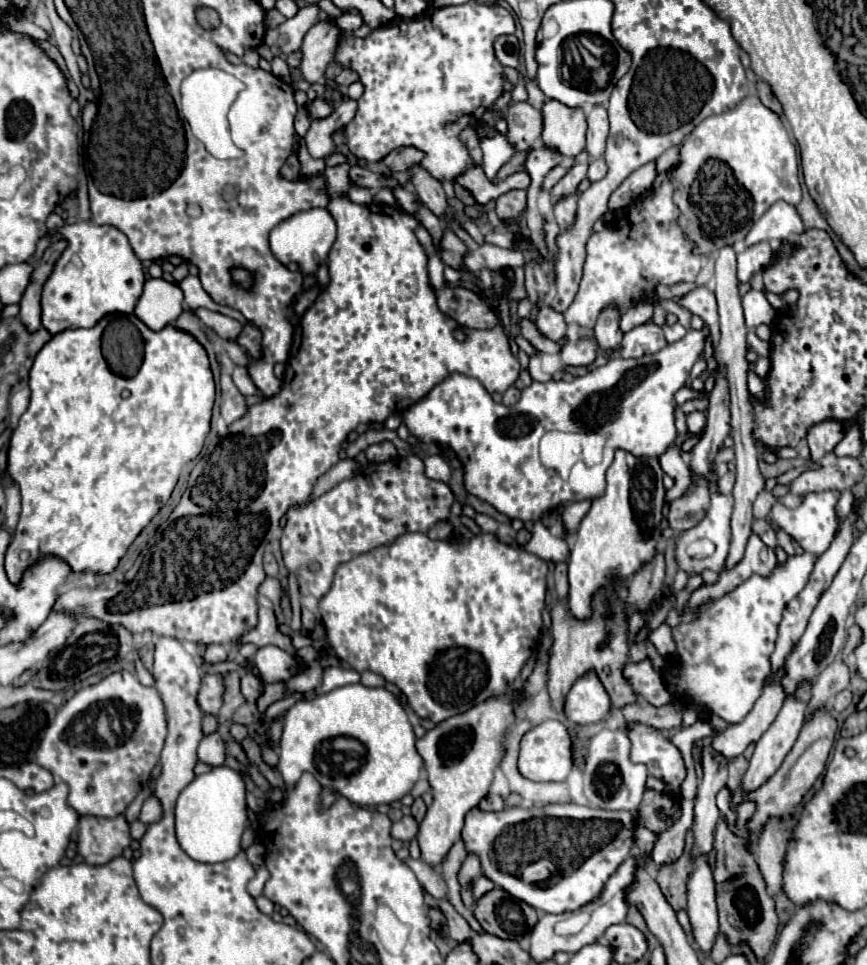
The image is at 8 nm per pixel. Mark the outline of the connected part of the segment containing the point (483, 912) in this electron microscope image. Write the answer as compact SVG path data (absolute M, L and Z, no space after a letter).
M495 887L477 901L475 919L487 933L501 939L519 939L527 931L519 901L501 887Z

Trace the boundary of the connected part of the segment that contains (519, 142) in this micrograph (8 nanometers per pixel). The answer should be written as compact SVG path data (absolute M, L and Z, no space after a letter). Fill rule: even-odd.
M513 103L505 111L505 119L509 125L509 141L517 151L525 151L541 137L543 121L541 111L531 107L529 103Z

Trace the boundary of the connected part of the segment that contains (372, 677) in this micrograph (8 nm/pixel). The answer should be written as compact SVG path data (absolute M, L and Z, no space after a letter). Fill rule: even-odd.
M365 671L362 673L361 682L367 687L384 687L386 684L383 677L371 671Z

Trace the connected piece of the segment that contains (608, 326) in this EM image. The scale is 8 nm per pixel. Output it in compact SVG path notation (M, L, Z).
M609 307L605 309L599 319L597 319L597 325L595 325L595 341L597 341L597 351L605 357L609 357L613 353L615 347L619 347L621 343L621 329L619 329L619 313Z

